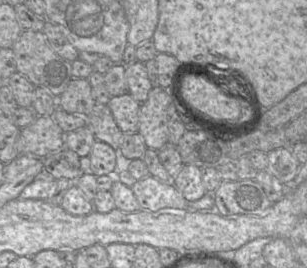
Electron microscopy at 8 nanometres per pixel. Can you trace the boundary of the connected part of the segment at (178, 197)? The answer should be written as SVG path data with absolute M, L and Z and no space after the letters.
M151 175L137 180L131 189L141 209L158 211L166 208L191 208L191 201L172 182L162 182Z

